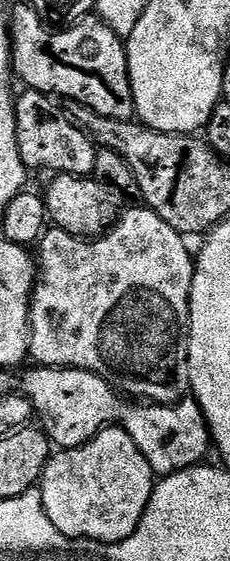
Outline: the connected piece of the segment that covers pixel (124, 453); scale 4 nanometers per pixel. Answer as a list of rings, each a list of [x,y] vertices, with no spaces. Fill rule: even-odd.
[[[112,426],[101,430],[87,445],[73,450],[61,450],[50,457],[39,483],[39,492],[48,513],[53,515],[54,520],[65,524],[69,535],[73,538],[92,538],[92,541],[109,545],[122,542],[134,534],[150,503],[154,485],[153,469],[139,452],[133,437],[121,427]]]

